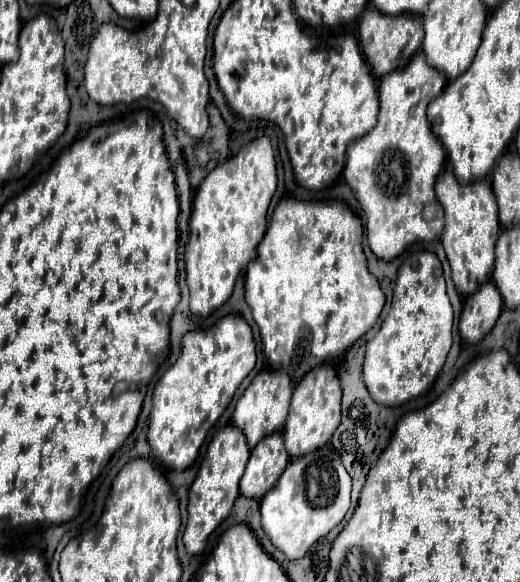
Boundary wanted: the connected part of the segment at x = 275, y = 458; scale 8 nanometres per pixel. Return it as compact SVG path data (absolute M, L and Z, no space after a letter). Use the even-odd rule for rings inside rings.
M281 432L265 436L253 450L245 474L241 478L241 494L249 498L263 498L271 490L289 464L291 456L283 446Z

